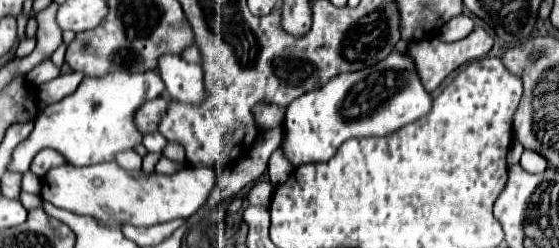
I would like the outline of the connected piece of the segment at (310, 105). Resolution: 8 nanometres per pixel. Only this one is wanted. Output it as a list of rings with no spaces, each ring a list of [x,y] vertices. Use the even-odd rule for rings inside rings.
[[[393,52],[375,66],[339,74],[325,86],[291,102],[283,120],[285,142],[281,142],[279,148],[295,166],[325,162],[345,140],[393,134],[405,124],[425,116],[431,102],[433,98],[419,82],[413,62],[405,54]]]

